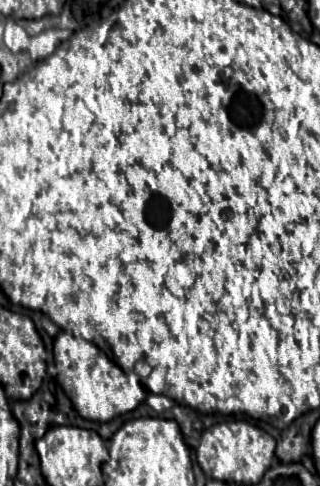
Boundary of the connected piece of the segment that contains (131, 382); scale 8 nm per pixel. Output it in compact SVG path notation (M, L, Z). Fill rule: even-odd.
M61 331L55 339L53 353L61 381L69 391L67 395L79 415L85 419L111 421L117 415L133 411L147 397L147 391L137 377L127 375L119 365L109 361L93 343L85 341L83 337L77 337L69 331Z

